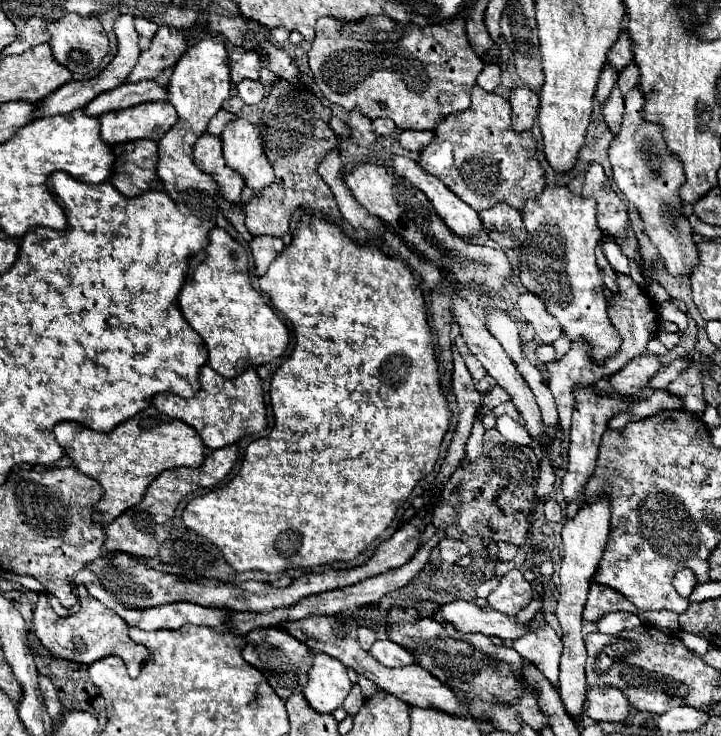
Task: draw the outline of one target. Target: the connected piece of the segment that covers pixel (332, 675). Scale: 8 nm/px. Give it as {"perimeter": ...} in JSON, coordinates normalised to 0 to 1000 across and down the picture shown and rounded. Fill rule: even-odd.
{"perimeter":[[[438,887],[427,914],[427,928],[422,933],[424,952],[441,969],[460,969],[477,955],[485,936],[488,928],[483,923],[480,906],[458,890]]]}

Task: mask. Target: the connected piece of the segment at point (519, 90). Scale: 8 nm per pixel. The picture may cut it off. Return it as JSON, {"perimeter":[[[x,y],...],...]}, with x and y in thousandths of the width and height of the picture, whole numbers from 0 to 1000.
{"perimeter":[[[716,118],[707,124],[707,140],[710,140],[710,175],[713,178],[735,175],[746,154],[749,140],[746,129],[730,118]]]}

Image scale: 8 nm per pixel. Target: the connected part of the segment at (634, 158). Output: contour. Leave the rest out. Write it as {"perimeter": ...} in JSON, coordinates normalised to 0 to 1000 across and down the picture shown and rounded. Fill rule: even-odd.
{"perimeter":[[[885,115],[871,124],[865,164],[860,170],[860,181],[852,183],[846,194],[843,216],[857,257],[863,260],[865,270],[885,284],[893,300],[893,314],[913,336],[924,368],[933,375],[957,375],[968,360],[971,346],[963,327],[960,306],[946,284],[949,273],[940,265],[946,249],[951,246],[951,235],[946,230],[943,216],[935,213],[935,208],[924,200],[918,170],[902,167],[890,159],[893,140],[893,124]]]}

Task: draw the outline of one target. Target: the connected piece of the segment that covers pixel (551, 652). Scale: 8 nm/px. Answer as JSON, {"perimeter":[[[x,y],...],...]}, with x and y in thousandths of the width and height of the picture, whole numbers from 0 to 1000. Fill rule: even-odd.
{"perimeter":[[[763,849],[732,857],[730,863],[713,871],[713,882],[724,890],[724,895],[741,901],[763,928],[774,931],[774,901],[779,890],[779,868],[768,860]]]}

